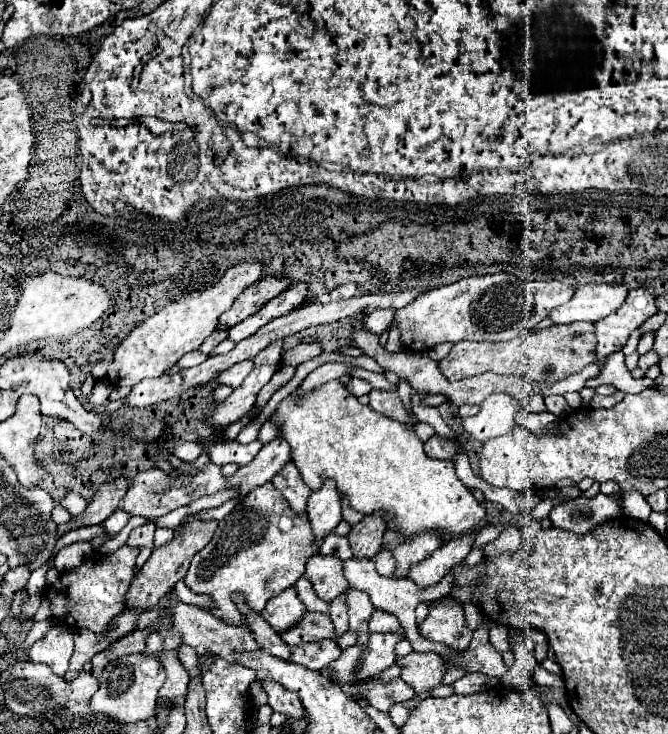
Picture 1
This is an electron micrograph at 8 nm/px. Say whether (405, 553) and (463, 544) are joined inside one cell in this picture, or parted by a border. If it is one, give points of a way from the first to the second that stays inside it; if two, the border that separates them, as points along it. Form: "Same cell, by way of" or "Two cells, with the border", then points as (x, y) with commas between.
Two cells, with the border (408, 577), (412, 564), (423, 562), (443, 544)

